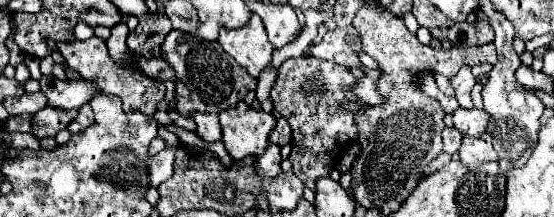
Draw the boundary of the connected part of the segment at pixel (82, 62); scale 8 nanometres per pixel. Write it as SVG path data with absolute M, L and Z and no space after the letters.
M97 36L91 38L91 40L87 40L87 42L79 42L79 40L69 42L69 44L67 44L67 42L59 42L57 50L59 50L59 54L63 56L65 64L67 64L69 68L73 68L75 72L79 72L81 78L93 80L93 82L97 82L97 86L99 86L101 92L121 98L123 110L141 110L143 114L153 116L157 102L163 100L163 96L165 96L165 84L163 84L163 82L153 80L153 78L145 76L143 72L117 66L117 64L109 58L105 40L101 40L101 38L97 38Z

